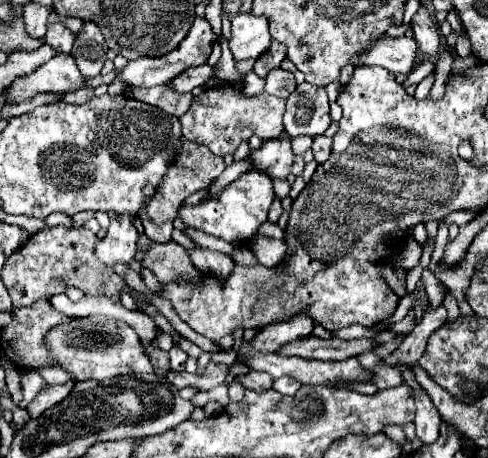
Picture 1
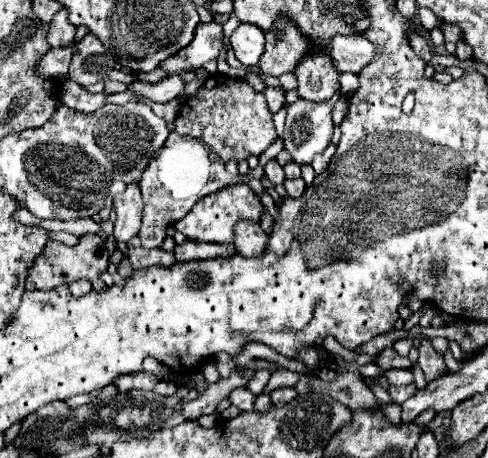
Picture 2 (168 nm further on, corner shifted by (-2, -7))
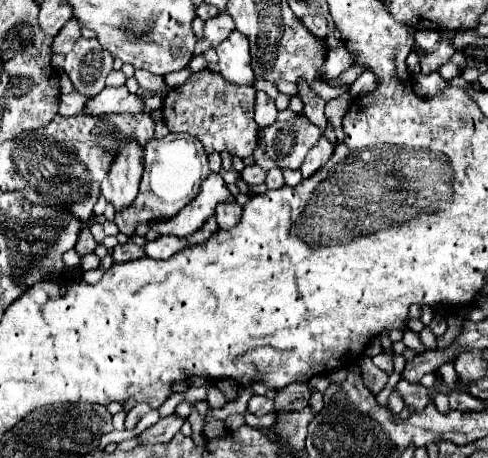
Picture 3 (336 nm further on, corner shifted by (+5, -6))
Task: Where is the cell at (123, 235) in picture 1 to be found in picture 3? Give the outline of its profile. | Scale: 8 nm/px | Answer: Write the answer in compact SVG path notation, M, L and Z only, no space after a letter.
M131 142L127 148L117 152L117 158L101 182L101 194L117 212L125 210L139 192L139 182L143 174L143 148Z

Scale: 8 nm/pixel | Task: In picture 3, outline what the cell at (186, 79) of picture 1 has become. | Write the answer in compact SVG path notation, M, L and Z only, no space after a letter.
M127 86L119 88L103 88L97 96L93 96L87 102L85 114L111 114L111 112L143 112L145 110L145 98L131 94Z

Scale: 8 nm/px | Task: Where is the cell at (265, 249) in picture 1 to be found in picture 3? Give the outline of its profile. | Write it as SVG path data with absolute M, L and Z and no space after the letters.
M225 202L225 204L219 204L217 206L217 224L219 228L233 228L237 226L237 222L241 220L241 206L237 202Z

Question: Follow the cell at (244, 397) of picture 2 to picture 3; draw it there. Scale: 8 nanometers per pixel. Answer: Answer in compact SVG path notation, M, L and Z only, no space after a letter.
M211 386L209 392L207 392L207 402L213 406L213 408L223 408L227 404L227 398L225 394L217 388L217 386Z

